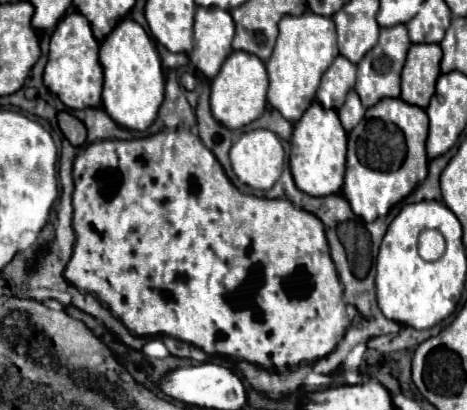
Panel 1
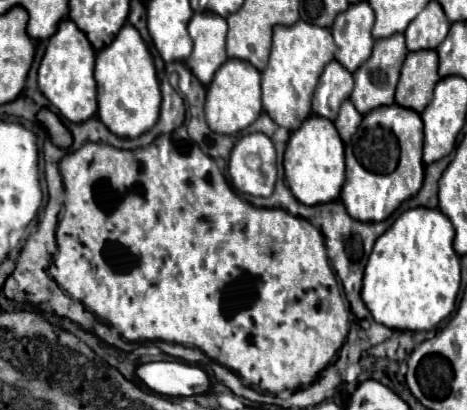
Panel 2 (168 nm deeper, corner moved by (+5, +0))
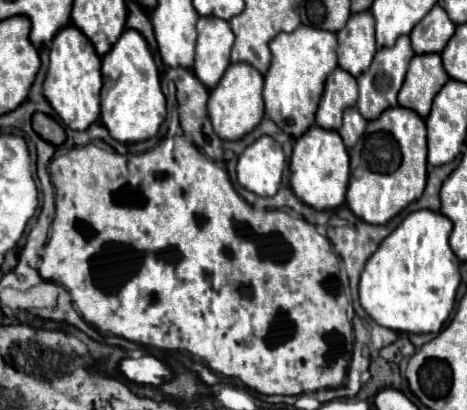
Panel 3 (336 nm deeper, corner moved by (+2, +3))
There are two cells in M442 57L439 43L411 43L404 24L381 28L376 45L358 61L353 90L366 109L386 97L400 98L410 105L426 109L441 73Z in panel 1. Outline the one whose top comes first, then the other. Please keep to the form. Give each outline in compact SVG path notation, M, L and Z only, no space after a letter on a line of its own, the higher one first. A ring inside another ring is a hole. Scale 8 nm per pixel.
M404 24L380 29L378 42L358 61L357 65L357 80L353 90L358 93L366 109L377 104L382 98L401 96L401 72L410 46L411 40Z
M411 43L401 72L399 98L410 105L426 109L441 73L442 57L439 43Z

